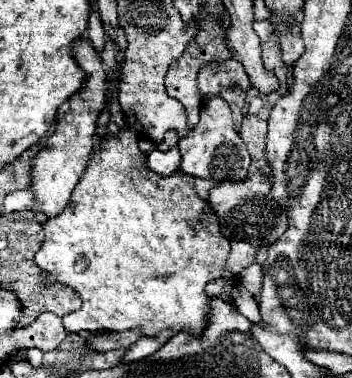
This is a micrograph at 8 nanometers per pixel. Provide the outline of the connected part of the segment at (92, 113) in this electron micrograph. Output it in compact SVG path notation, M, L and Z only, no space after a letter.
M79 38L73 44L73 56L75 56L77 64L85 70L85 80L83 80L79 92L69 98L69 112L65 112L63 120L59 120L55 132L47 138L45 148L41 148L37 152L37 156L33 158L33 166L31 166L29 188L35 196L35 210L41 212L45 218L59 214L67 206L73 188L77 186L81 174L85 172L85 168L89 164L97 118L105 106L107 76L105 76L103 64L101 64L101 56L85 38Z

